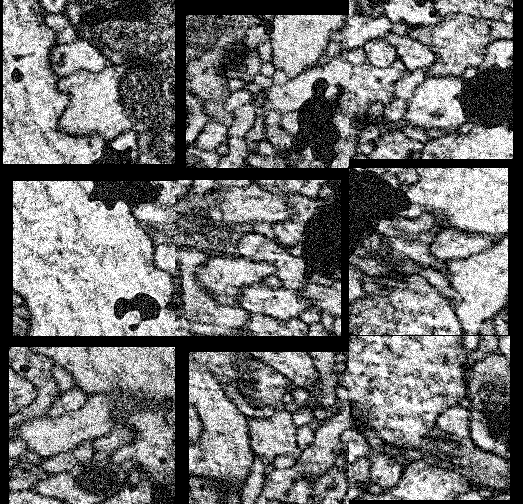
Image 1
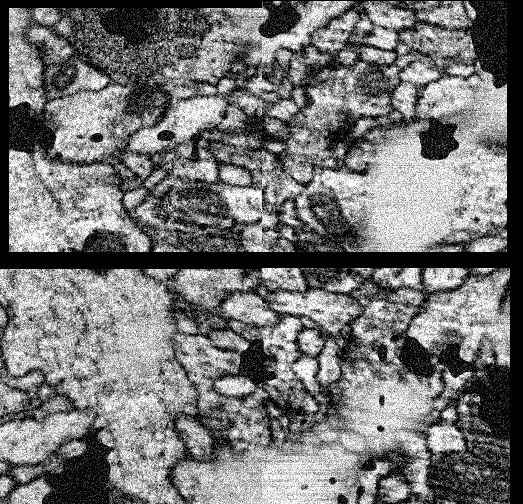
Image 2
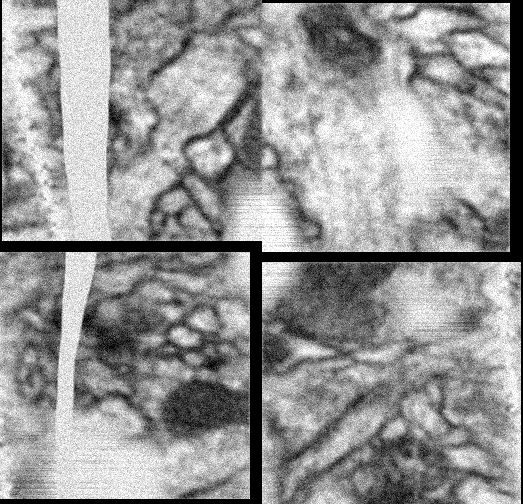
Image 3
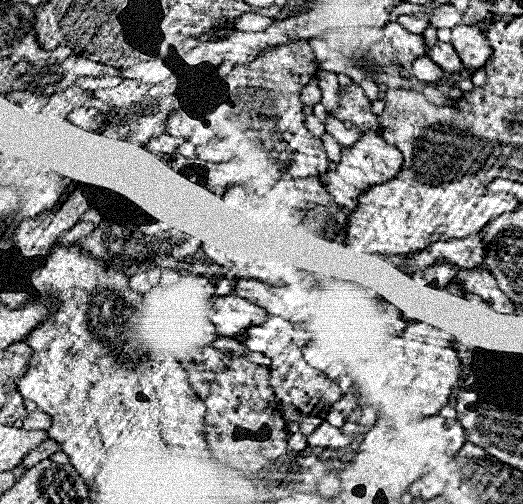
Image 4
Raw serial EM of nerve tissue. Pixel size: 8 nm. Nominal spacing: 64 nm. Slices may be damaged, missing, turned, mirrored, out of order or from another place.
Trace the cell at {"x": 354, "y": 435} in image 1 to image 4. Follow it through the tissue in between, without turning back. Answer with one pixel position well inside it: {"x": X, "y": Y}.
{"x": 324, "y": 437}

